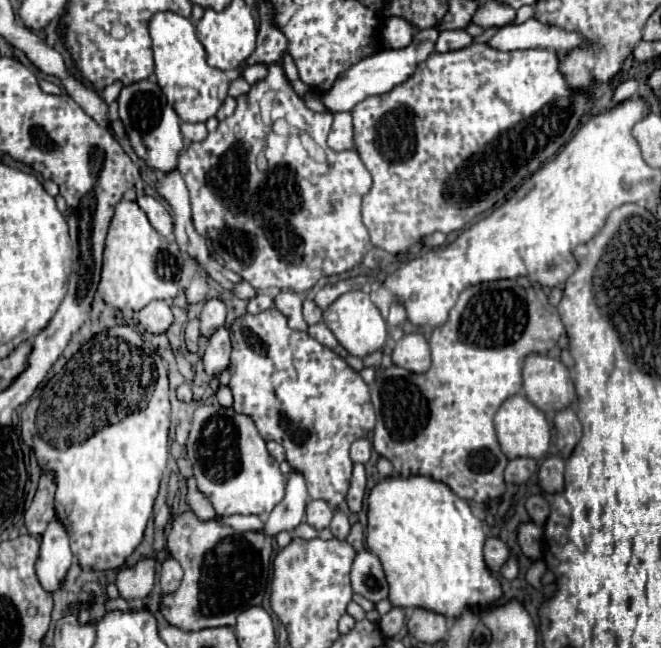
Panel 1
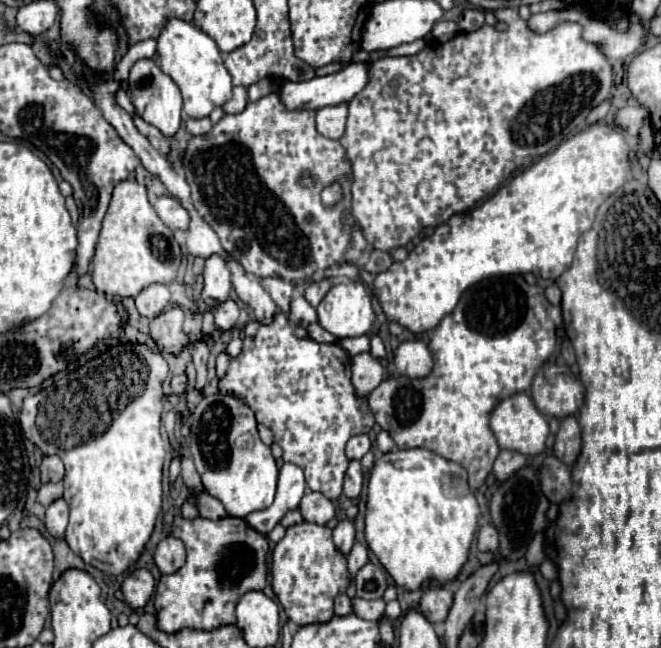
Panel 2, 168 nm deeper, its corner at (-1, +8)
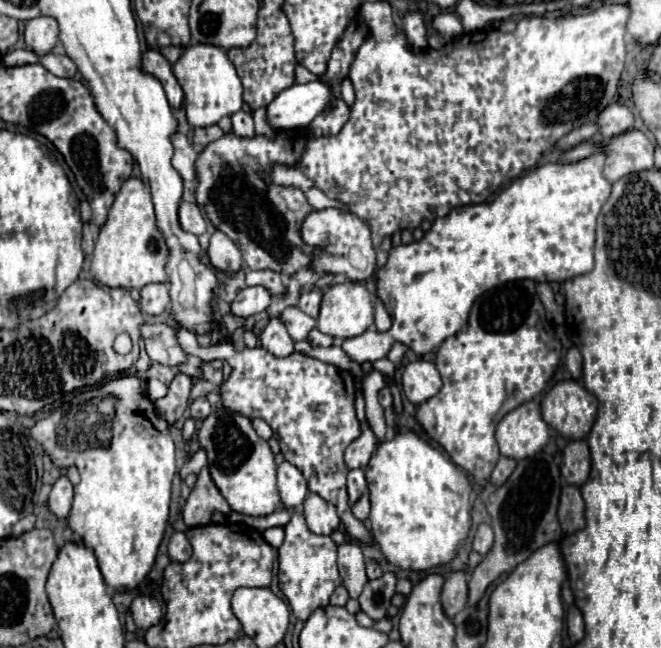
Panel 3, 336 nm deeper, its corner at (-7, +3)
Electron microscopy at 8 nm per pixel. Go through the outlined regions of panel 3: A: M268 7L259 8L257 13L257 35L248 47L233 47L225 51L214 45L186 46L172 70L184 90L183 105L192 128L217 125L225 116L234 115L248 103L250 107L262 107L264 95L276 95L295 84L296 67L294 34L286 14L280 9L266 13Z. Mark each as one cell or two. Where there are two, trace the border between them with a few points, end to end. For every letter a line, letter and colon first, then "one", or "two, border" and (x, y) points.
A: two, border (227, 51), (227, 58), (235, 67), (237, 76), (241, 80), (244, 103)

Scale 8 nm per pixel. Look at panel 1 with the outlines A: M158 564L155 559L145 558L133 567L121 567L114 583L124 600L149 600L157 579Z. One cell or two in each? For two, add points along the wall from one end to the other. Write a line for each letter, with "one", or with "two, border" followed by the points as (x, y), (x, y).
A: one

